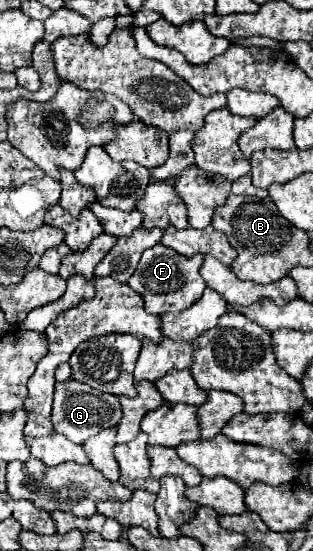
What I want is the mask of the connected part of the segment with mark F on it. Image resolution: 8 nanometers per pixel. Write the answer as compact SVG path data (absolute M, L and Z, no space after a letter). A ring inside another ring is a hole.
M156 245L142 253L140 263L138 263L134 275L130 277L128 285L136 293L142 295L142 299L146 303L146 311L152 315L160 315L160 313L168 313L168 311L172 311L172 313L182 311L188 305L192 305L194 301L198 301L206 289L204 279L198 271L200 263L202 263L202 255L184 257L184 255L178 255L174 249Z

